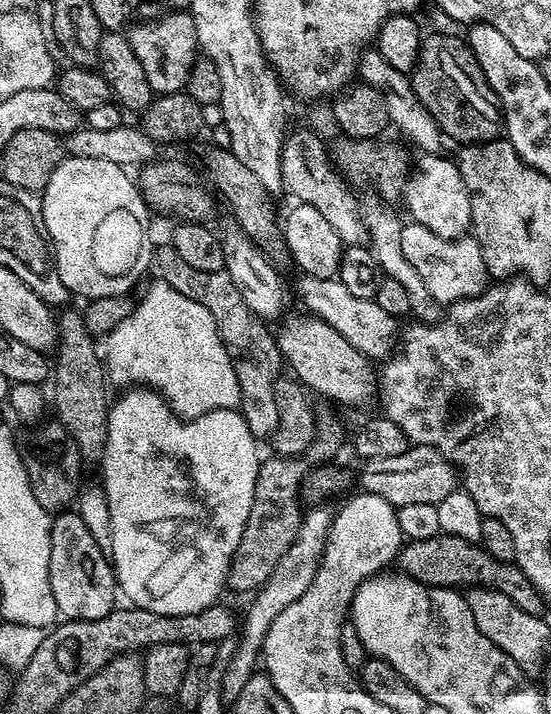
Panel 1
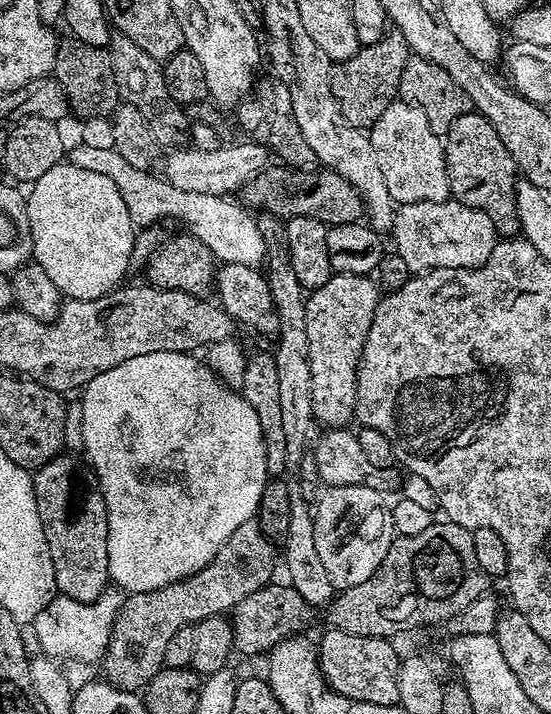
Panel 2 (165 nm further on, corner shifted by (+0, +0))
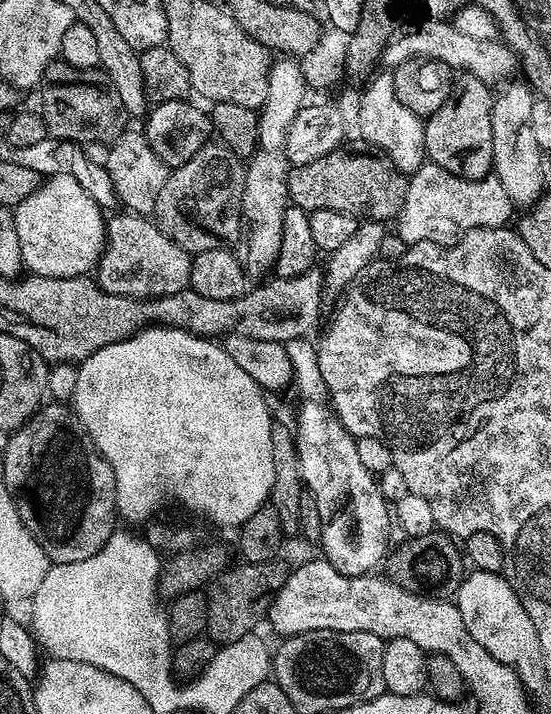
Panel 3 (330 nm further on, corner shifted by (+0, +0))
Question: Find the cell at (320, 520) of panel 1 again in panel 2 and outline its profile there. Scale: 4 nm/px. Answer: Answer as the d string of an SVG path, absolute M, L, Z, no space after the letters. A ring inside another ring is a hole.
M333 273L322 286L313 289L305 299L304 309L306 310L306 338L307 338L307 362L310 365L310 394L312 413L317 423L322 422L323 427L326 428L342 428L348 420L352 420L354 416L354 409L356 406L356 392L357 392L357 370L361 354L364 352L366 334L369 332L370 322L373 321L373 314L380 301L380 288L373 277L360 275L342 275L340 273Z

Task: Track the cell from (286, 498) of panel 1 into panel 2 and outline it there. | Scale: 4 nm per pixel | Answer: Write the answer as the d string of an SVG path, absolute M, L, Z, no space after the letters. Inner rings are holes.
M255 519L247 520L245 524L238 526L238 530L234 530L234 534L230 534L230 538L224 543L222 550L218 550L218 554L215 558L213 558L202 570L198 570L194 575L188 576L184 580L162 586L158 590L131 593L131 595L127 597L128 601L126 601L125 604L123 601L116 610L116 620L112 624L112 637L108 639L108 648L104 652L104 659L102 661L102 667L104 667L103 679L109 684L116 685L117 688L123 688L125 692L139 693L147 686L150 680L165 667L164 655L166 654L166 646L169 645L170 638L173 638L178 630L182 630L189 626L195 626L198 621L205 620L211 616L222 616L231 613L232 609L238 606L238 602L242 602L242 598L250 598L250 594L254 594L254 590L265 588L267 584L273 583L274 576L272 576L272 571L276 568L276 550L278 554L277 545L268 539L268 535L260 529L259 523L257 523Z

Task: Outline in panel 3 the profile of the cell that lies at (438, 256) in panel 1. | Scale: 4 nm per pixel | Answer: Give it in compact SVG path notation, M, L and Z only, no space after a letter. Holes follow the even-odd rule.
M425 162L418 171L408 176L406 198L400 207L400 215L395 217L395 235L405 245L431 244L450 245L470 230L479 228L503 228L514 213L510 194L502 190L502 182L489 174L483 180L467 180L464 176L450 174L442 166Z

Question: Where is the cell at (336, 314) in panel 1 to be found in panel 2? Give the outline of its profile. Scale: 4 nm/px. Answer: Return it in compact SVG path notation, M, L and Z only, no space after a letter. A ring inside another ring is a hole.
M81 142L76 146L72 156L70 152L70 163L82 170L106 174L106 178L118 186L118 194L122 194L122 202L126 202L126 210L130 210L130 218L137 229L163 225L164 220L181 220L188 227L185 228L187 235L198 238L198 242L205 244L220 264L259 269L265 263L269 255L268 244L252 218L253 213L243 203L228 196L178 190L178 186L174 186L163 175L151 176L151 171L130 166L130 162L126 162L126 158L122 158L122 154L118 154L115 148L99 149Z

